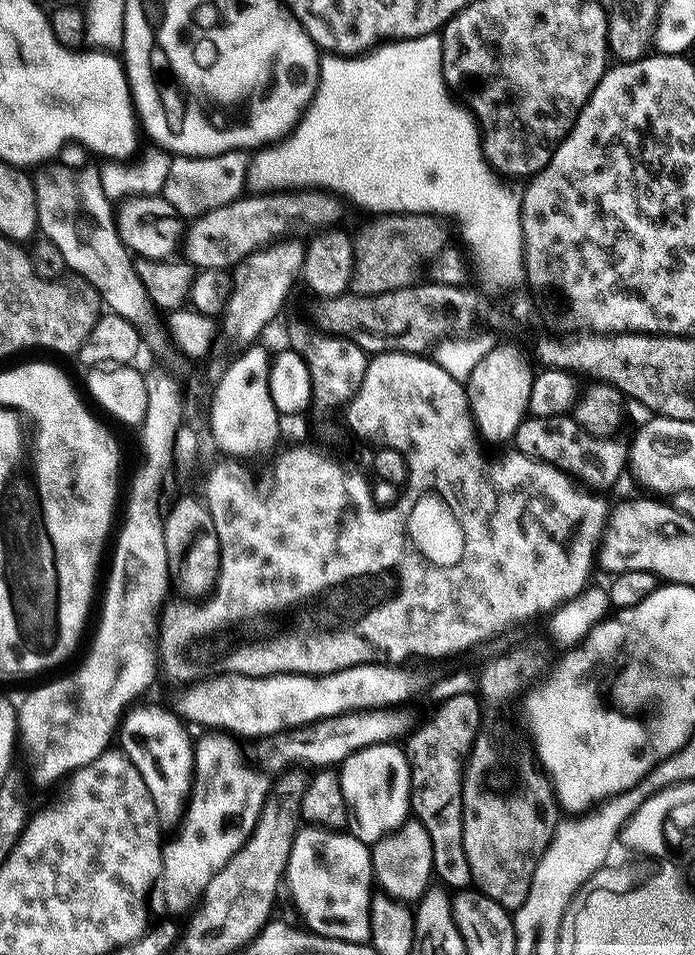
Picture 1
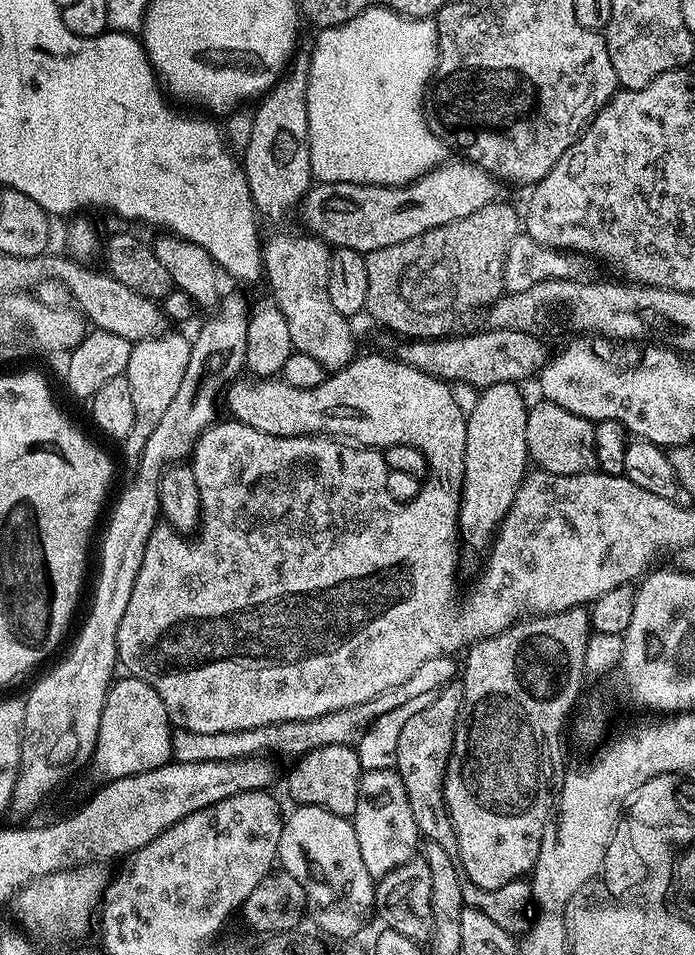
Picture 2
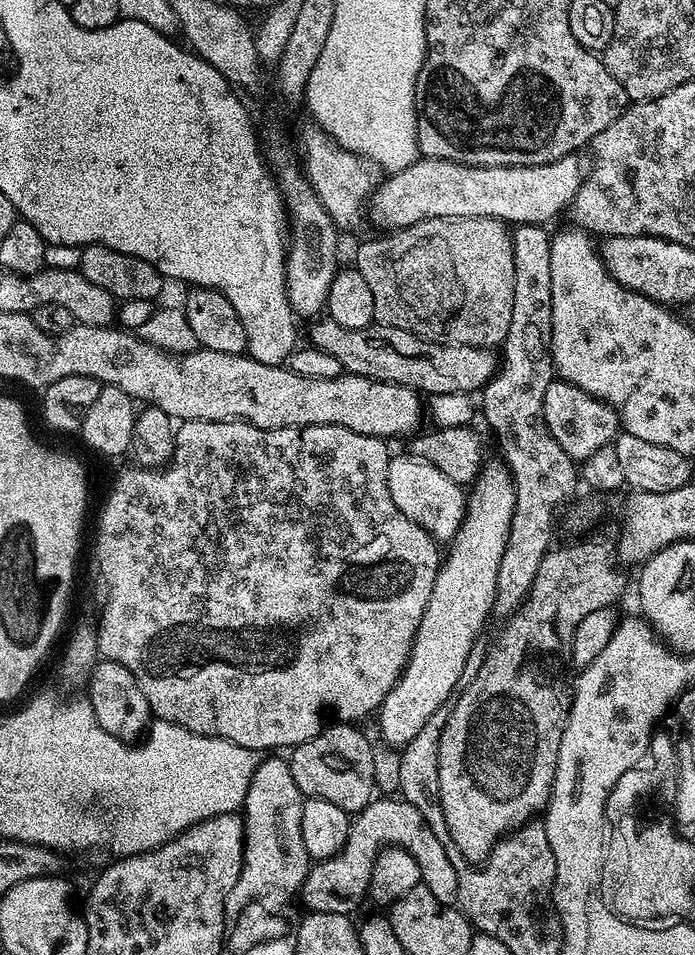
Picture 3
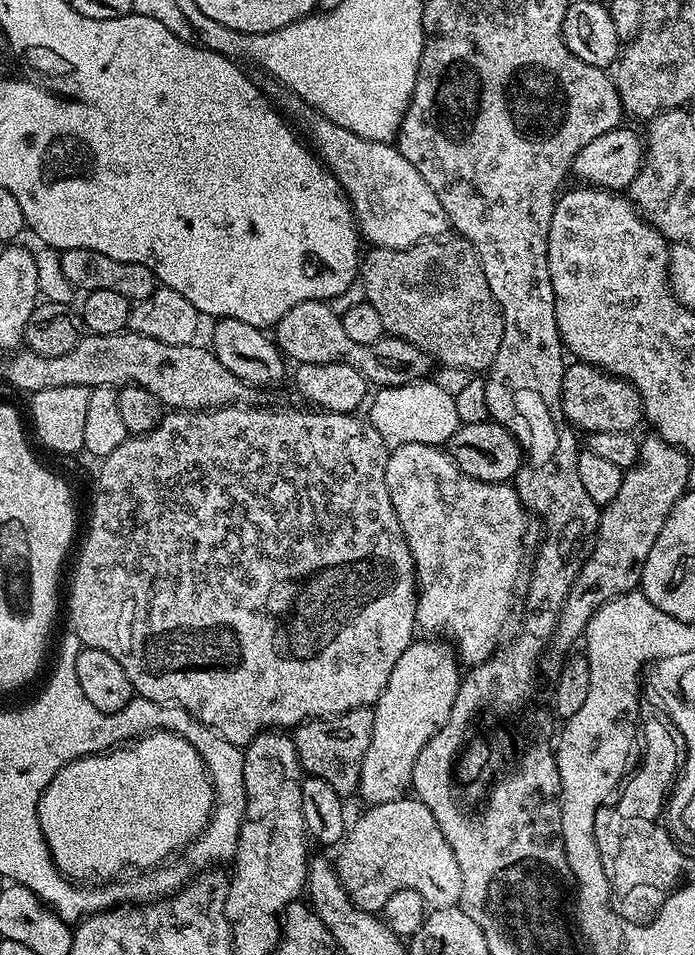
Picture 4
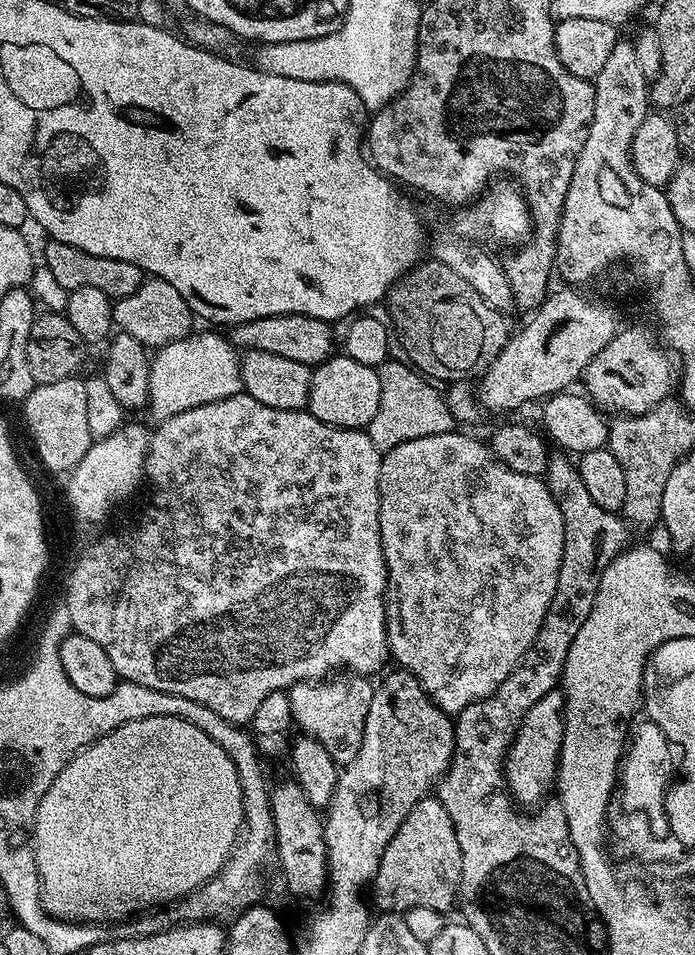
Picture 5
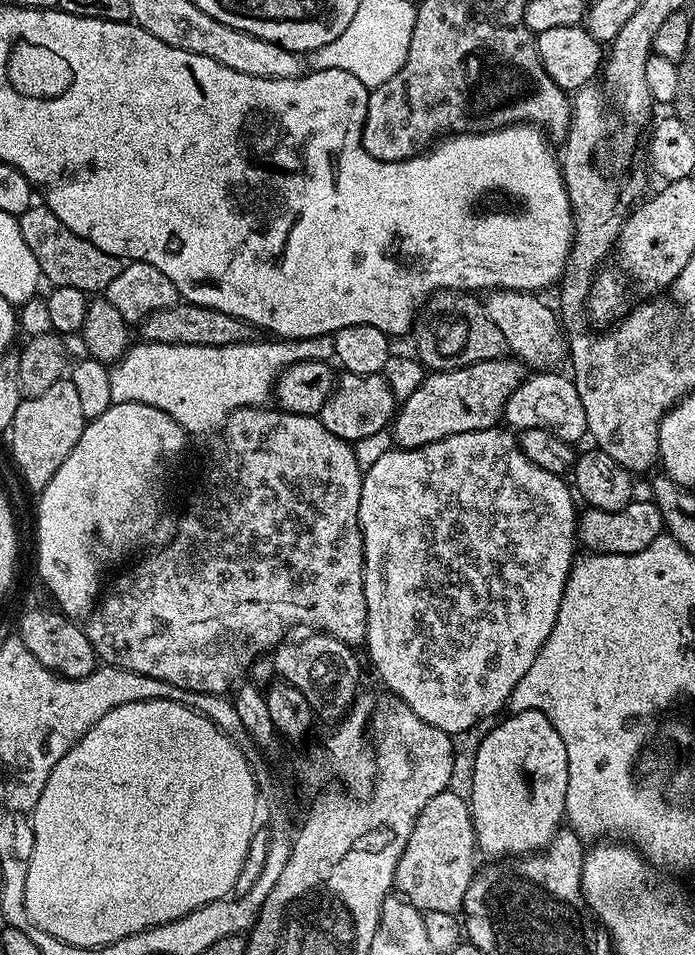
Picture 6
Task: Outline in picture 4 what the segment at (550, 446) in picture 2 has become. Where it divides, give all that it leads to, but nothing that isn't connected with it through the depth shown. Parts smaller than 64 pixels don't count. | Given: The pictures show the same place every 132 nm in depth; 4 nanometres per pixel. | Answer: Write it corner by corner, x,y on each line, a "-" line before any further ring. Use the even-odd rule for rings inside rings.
572,362
565,367
560,401
564,419
573,429
584,434
602,430
632,432
642,424
644,403
640,400
634,385
629,380
622,380
618,376
595,368
592,364

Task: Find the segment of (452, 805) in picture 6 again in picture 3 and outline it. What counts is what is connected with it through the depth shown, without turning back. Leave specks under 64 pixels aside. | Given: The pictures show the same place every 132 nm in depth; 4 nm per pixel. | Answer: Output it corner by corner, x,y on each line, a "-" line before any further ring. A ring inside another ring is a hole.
403,798
396,800
372,799
361,812
355,813
348,826
348,837
342,850
329,858
313,863
308,870
308,877
300,888
299,903
305,904
308,912
325,912
326,914
355,913
356,896
368,896
368,886
372,879
372,866
376,863
378,853
385,846
404,848
418,862
420,878
430,894
438,902
455,905
457,896
462,891
460,872
448,857
448,848
434,838
434,830
426,826
426,818
418,814

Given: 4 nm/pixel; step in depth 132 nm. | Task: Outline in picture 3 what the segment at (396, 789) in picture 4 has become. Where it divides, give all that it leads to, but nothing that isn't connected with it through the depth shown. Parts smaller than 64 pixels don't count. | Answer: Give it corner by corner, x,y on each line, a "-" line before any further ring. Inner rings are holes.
489,459
480,469
479,476
467,493
464,521
456,532
455,539
450,542
449,548
452,549
449,552
447,549
438,574
434,578
434,590
430,590
430,602
426,602
426,610
416,631
408,664
396,685
388,691
386,698
380,703
378,709
380,732
384,735
386,743
397,746
408,744
414,738
414,734
418,734
418,730
422,730
422,726
430,722
430,714
445,707
453,699
462,678
462,666
466,666
466,658
470,658
470,650
477,647
479,640
476,639
479,638
484,623
492,616
498,586
498,566
502,566
502,554
506,550
510,522
514,518
515,501
516,491
507,464
499,459
497,461

